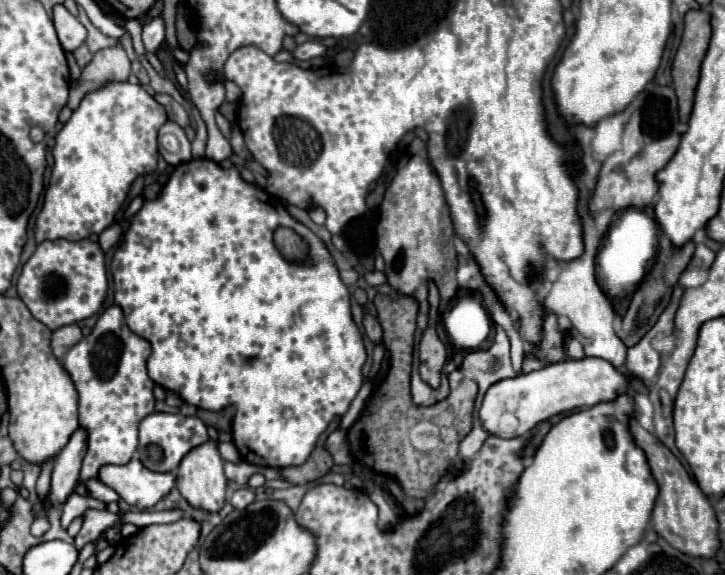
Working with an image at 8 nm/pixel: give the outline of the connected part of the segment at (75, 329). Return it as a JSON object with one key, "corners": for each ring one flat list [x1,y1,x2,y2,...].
{"corners":[[64,325,52,333,52,353,58,361,64,359,66,351,82,339,78,325]]}

